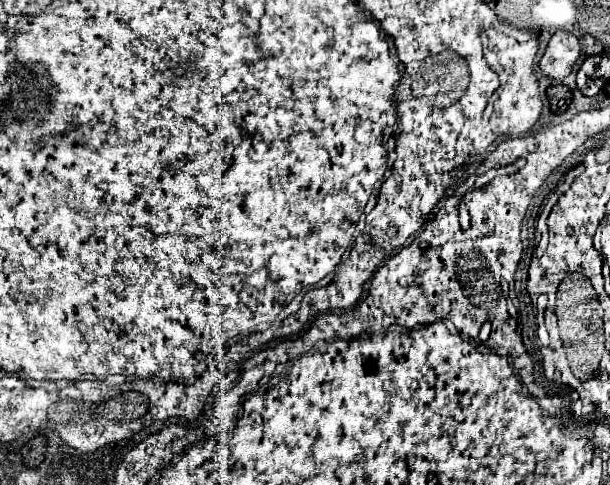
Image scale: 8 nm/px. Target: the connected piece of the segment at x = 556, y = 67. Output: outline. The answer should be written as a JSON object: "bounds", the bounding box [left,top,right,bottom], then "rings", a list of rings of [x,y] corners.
{"bounds":[538,32,580,84],"rings":[[[556,32],[546,46],[546,52],[540,58],[538,68],[552,82],[560,84],[572,72],[572,66],[576,64],[578,56],[580,56],[578,38],[570,32]]]}

